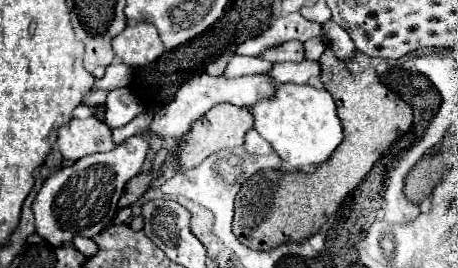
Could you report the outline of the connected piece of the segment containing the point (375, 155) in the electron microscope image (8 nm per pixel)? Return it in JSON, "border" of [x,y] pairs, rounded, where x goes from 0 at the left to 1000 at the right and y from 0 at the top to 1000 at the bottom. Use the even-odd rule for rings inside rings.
{"border":[[[712,190],[699,213],[699,243],[707,332],[729,362],[751,474],[747,549],[712,608],[694,616],[686,646],[633,653],[616,638],[568,638],[528,690],[515,728],[507,869],[546,929],[585,937],[624,899],[659,907],[694,869],[808,646],[830,578],[900,466],[895,392],[830,310],[812,213],[777,198],[769,228],[742,228],[725,190]]]}

